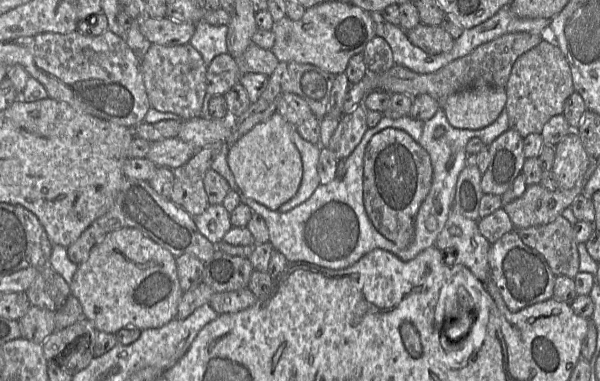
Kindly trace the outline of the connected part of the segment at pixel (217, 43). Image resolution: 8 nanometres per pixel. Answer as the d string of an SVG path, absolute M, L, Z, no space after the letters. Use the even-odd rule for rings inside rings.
M203 20L195 26L188 44L200 53L206 68L216 56L227 53L227 32L228 26L215 27Z

